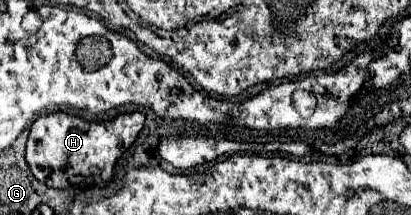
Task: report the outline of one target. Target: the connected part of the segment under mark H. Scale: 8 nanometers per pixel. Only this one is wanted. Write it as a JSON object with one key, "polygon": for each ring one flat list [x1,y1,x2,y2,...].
{"polygon":[[140,111,122,113,110,121,84,121,70,113,48,113,38,117,28,135,26,161,38,181,48,187,64,189,72,175,92,177,98,185,104,185,114,171,116,159,134,143,144,127,146,115]]}

